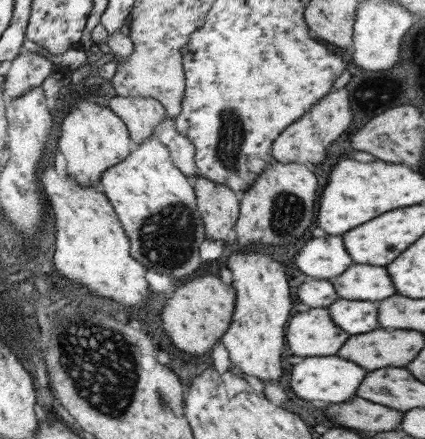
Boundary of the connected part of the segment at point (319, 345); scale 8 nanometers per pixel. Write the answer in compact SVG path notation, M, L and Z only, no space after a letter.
M306 310L291 314L286 323L285 342L294 356L332 356L348 338L338 330L326 310Z

